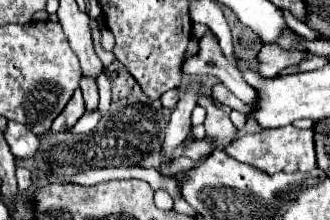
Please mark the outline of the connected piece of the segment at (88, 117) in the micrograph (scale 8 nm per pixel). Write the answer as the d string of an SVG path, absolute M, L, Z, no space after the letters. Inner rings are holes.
M93 109L93 111L87 111L79 121L77 125L73 127L73 133L89 133L95 129L95 125L99 123L101 119L101 111L99 109Z

